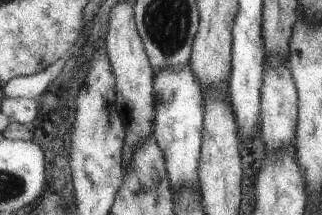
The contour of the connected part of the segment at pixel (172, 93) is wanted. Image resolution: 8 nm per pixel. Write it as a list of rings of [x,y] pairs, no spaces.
[[[186,63],[178,66],[178,69],[162,67],[154,70],[152,95],[154,109],[152,135],[164,155],[170,187],[174,190],[192,183],[199,185],[197,176],[203,123],[203,94],[198,79],[192,75],[190,65]]]

